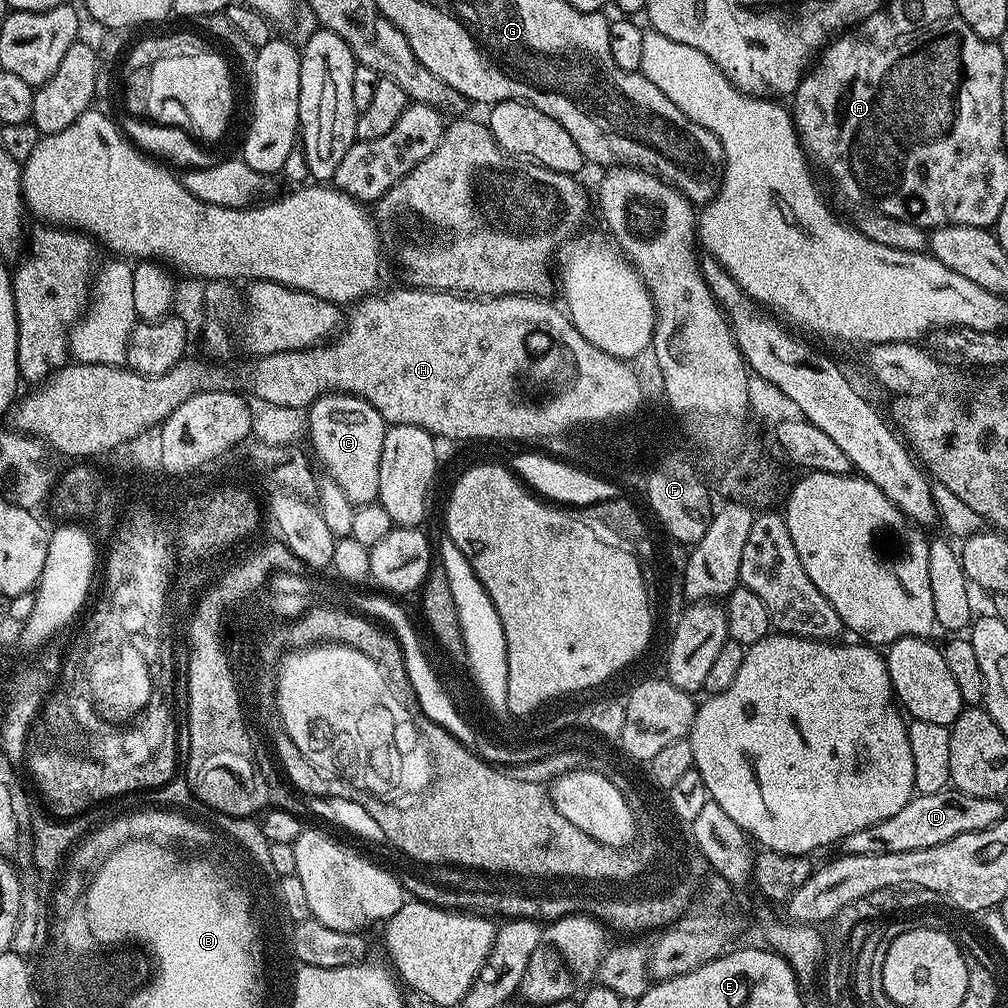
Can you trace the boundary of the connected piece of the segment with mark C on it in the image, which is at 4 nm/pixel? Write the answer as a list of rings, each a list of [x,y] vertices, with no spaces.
[[[325,392],[309,404],[306,411],[307,423],[316,424],[316,433],[312,436],[315,459],[328,467],[325,468],[327,475],[340,483],[354,506],[373,503],[378,497],[378,470],[386,431],[382,414],[378,414],[370,402],[351,396],[349,392]]]

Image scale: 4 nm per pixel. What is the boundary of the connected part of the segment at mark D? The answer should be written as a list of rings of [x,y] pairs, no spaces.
[[[945,790],[934,794],[922,792],[913,795],[912,800],[906,802],[906,806],[902,806],[902,810],[898,810],[898,814],[894,814],[894,818],[874,822],[874,826],[866,826],[862,830],[854,830],[854,834],[850,834],[844,839],[842,848],[850,856],[854,854],[882,854],[883,852],[902,854],[902,850],[926,850],[930,846],[950,842],[950,838],[958,838],[958,834],[970,834],[974,830],[986,830],[990,826],[994,826],[999,820],[1005,819],[1004,802],[1000,798],[974,798],[970,794],[962,794],[955,790]]]

